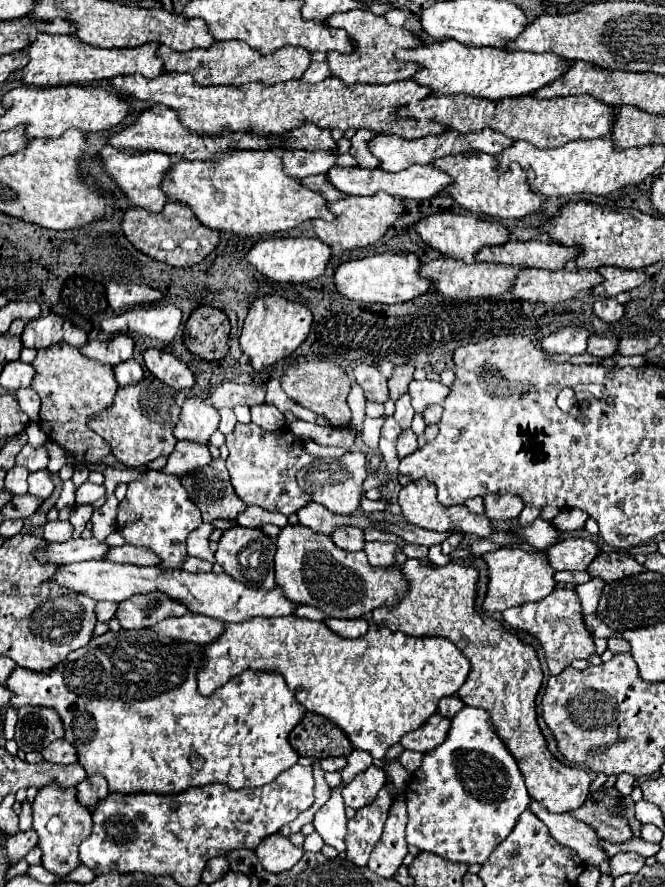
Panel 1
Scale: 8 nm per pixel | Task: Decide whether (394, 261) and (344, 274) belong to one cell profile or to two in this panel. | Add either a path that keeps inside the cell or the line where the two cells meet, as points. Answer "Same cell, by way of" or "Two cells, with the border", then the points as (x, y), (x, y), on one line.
Same cell, by way of (370, 274)

